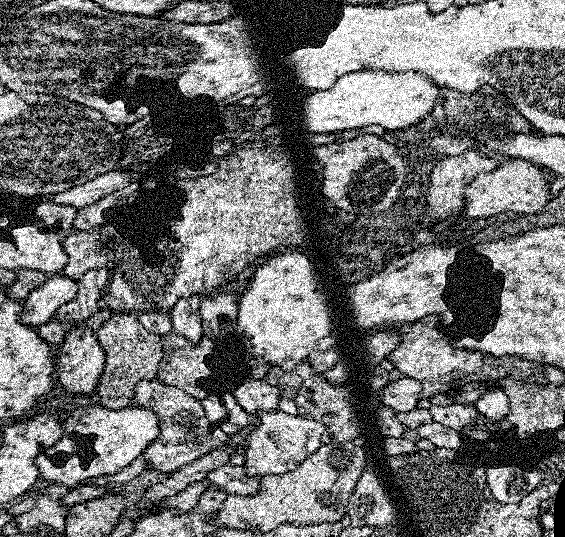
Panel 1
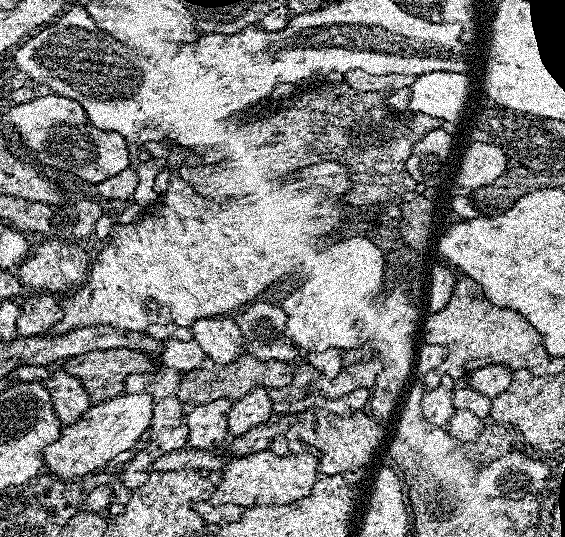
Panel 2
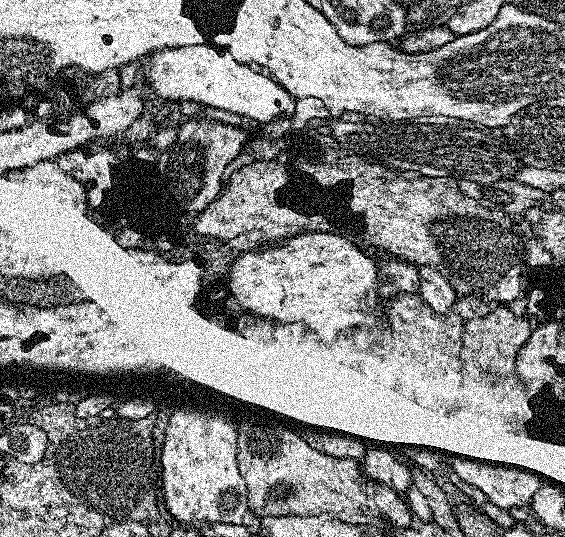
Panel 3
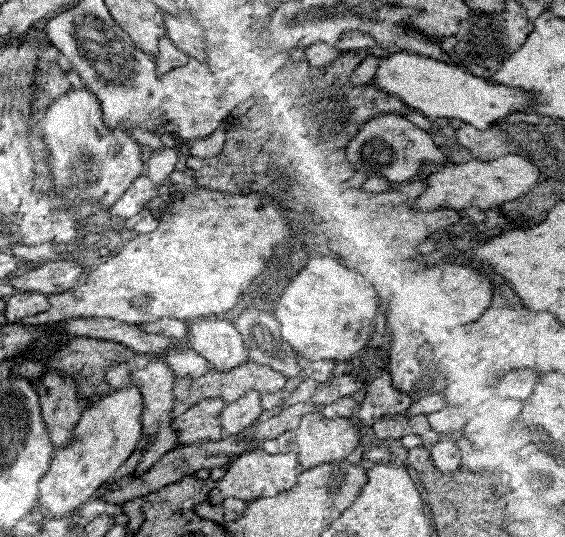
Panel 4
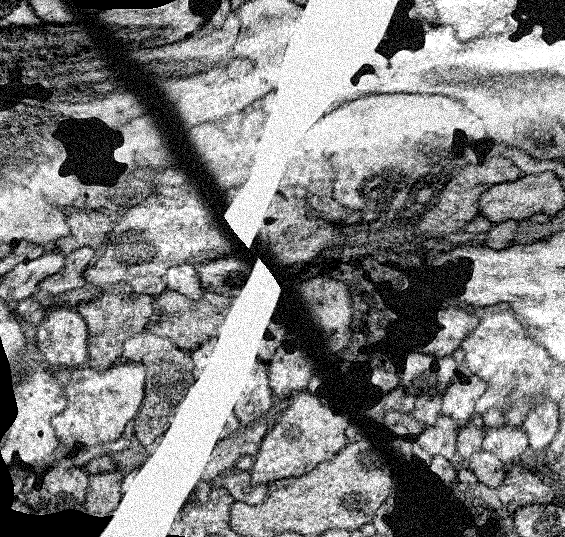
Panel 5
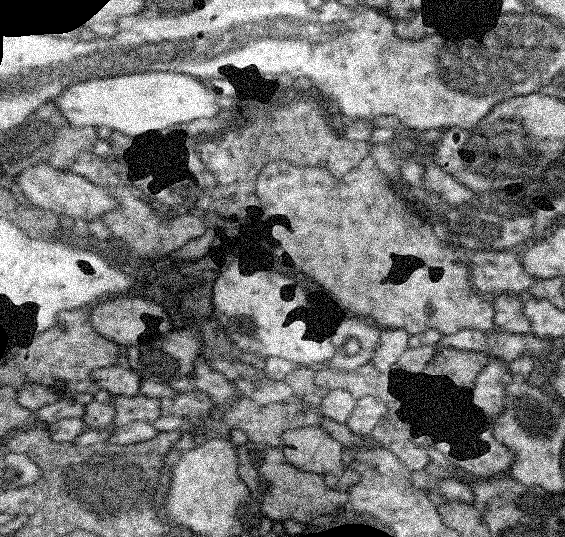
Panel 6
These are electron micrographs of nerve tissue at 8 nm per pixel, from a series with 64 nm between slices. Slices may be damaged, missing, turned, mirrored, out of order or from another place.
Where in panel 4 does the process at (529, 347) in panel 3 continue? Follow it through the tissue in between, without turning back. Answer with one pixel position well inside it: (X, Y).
(60, 407)

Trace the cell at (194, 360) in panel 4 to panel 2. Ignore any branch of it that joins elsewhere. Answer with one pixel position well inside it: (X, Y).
(186, 356)

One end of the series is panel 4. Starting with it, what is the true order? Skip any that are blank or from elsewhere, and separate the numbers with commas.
4, 2, 6, 5, 1, 3

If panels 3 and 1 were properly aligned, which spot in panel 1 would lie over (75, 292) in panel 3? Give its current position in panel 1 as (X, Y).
(460, 232)

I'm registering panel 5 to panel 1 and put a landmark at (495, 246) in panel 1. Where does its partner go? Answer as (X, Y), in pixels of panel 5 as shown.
(530, 245)

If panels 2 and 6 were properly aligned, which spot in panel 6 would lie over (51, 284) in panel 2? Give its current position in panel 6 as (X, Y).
(502, 290)

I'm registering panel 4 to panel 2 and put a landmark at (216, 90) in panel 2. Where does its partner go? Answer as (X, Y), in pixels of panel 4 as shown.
(215, 96)

